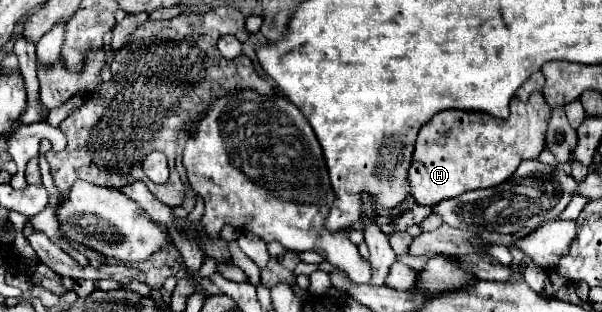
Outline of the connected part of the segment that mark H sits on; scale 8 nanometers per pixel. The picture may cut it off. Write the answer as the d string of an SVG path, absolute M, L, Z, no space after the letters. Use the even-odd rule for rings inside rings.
M532 92L526 102L512 98L510 102L510 116L506 120L494 118L484 112L468 112L468 110L444 110L438 112L430 122L426 122L420 128L416 150L412 156L410 166L410 190L414 194L414 200L422 206L436 206L442 202L442 198L454 198L458 194L478 190L478 188L490 188L502 184L506 178L514 174L518 164L522 160L534 160L544 148L546 138L546 124L550 120L552 108L544 100L542 92Z

